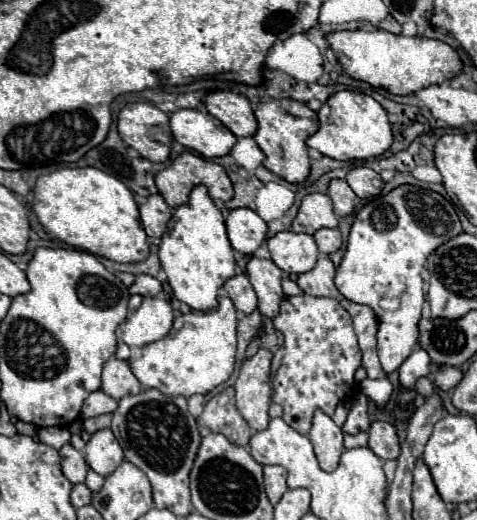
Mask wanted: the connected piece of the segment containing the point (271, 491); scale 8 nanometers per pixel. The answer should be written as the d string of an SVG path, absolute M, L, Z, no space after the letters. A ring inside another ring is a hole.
M264 466L264 488L268 500L276 504L282 498L282 494L288 490L286 470L282 466Z

